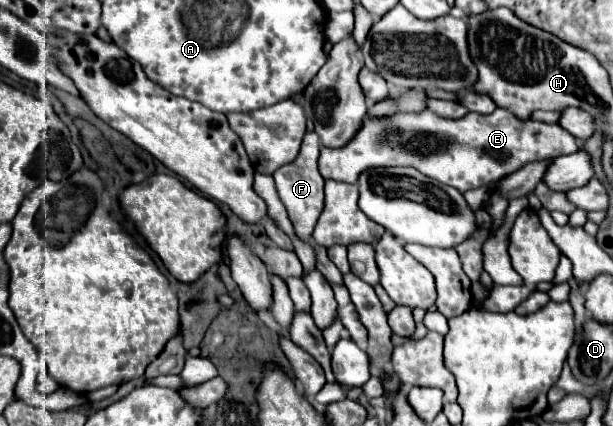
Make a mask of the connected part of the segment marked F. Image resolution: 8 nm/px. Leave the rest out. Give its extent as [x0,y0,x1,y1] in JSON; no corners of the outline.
[273,132,323,242]

